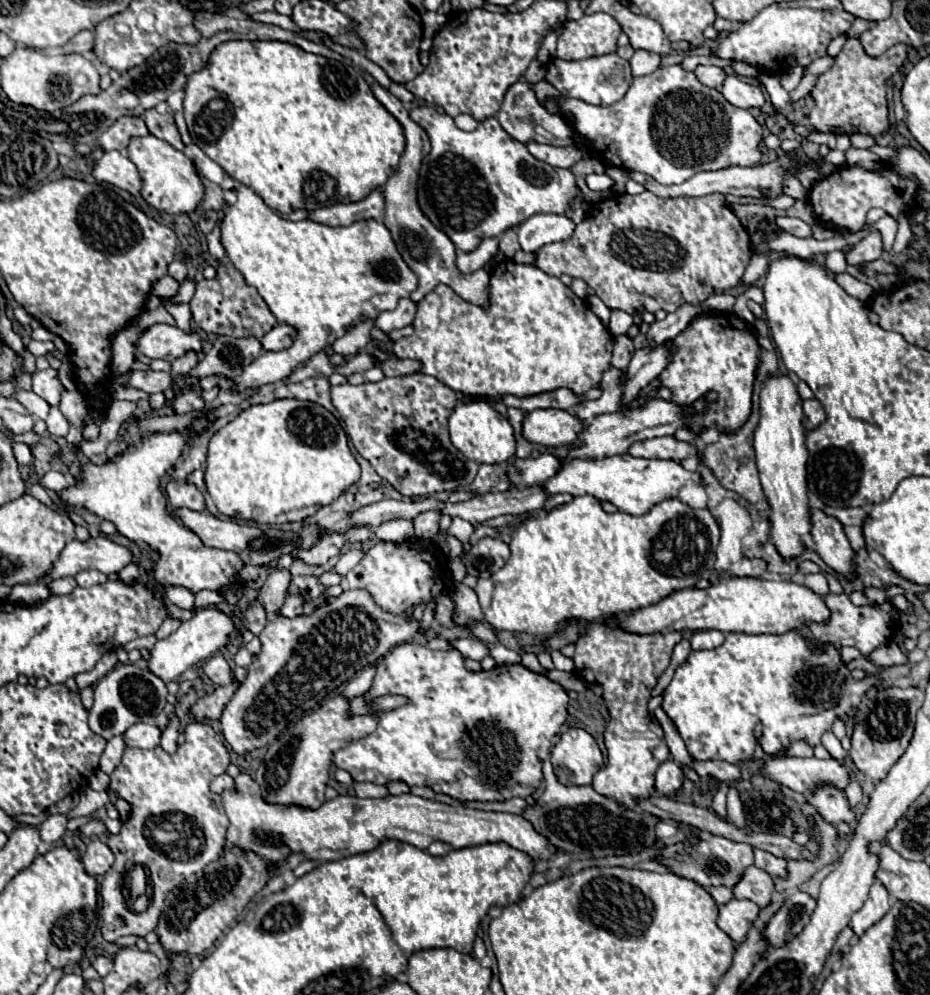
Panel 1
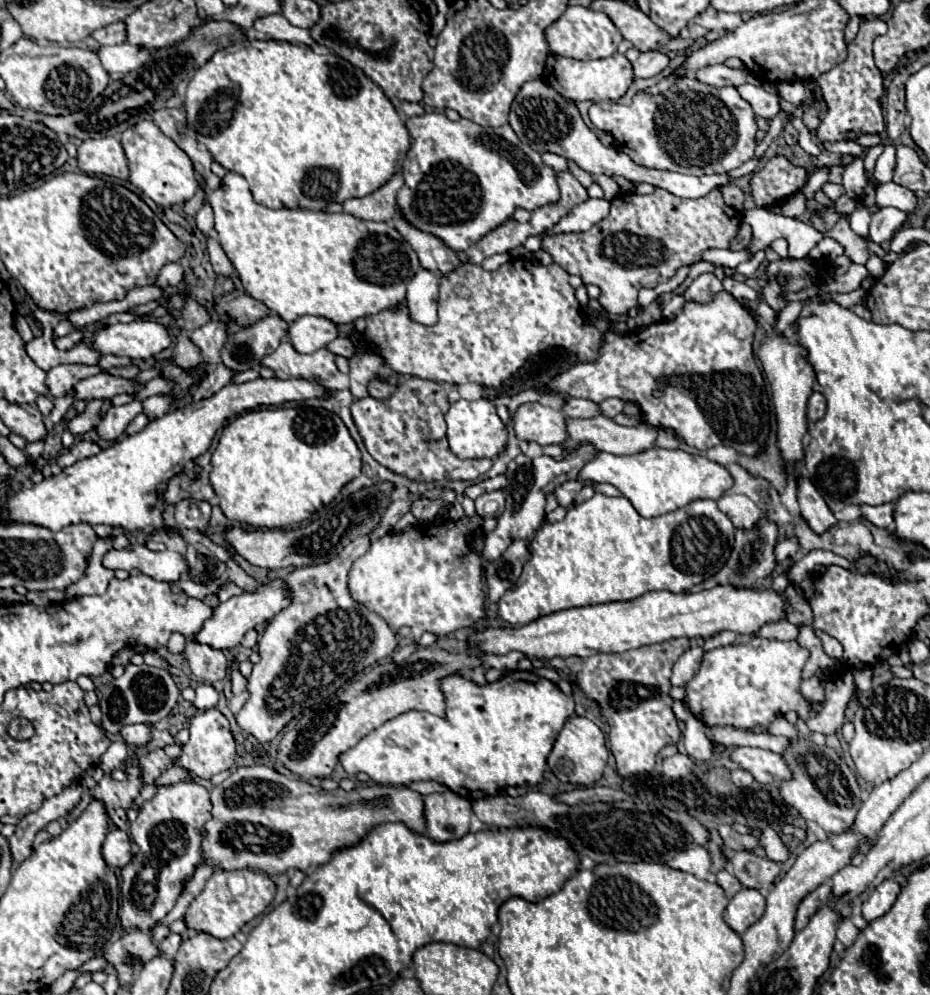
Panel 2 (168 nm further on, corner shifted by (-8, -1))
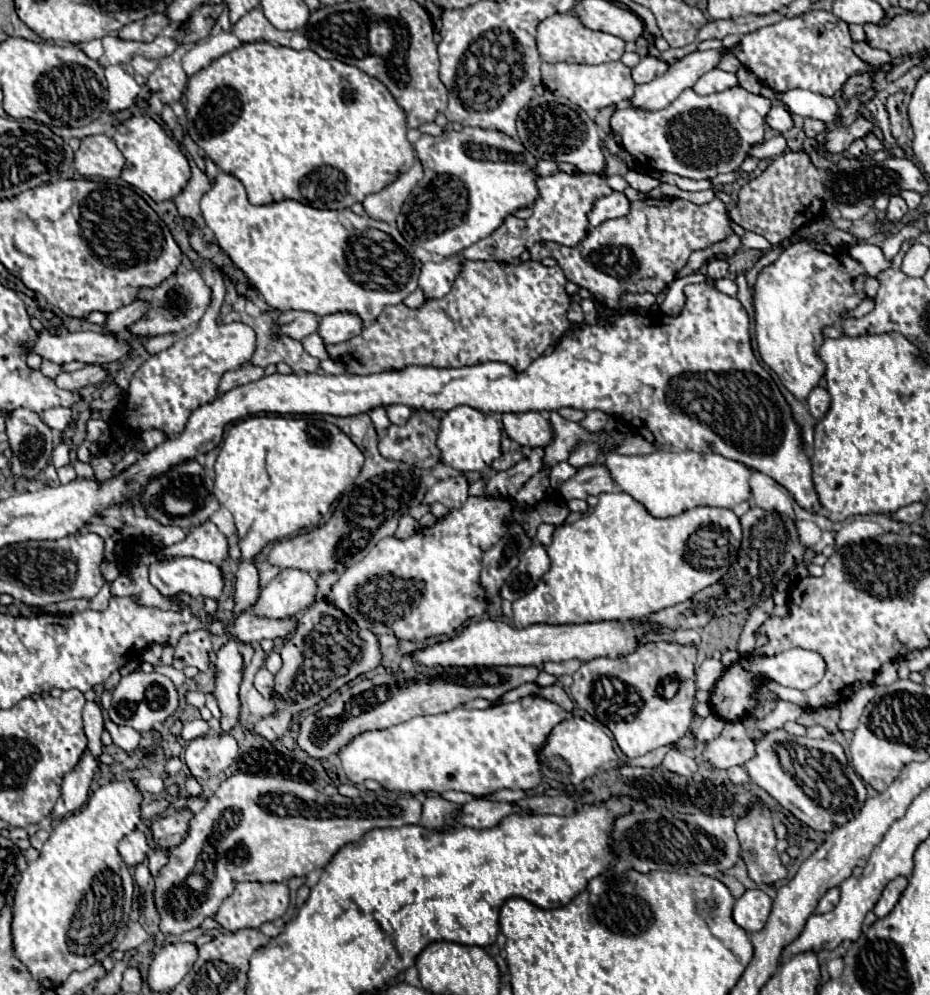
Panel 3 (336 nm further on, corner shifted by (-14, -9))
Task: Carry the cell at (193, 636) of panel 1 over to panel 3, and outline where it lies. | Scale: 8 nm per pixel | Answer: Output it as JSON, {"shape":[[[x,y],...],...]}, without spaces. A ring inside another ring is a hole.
{"shape":[[[282,569],[262,589],[258,603],[252,607],[252,613],[270,619],[296,615],[314,601],[316,587],[316,577],[312,577],[308,571]]]}

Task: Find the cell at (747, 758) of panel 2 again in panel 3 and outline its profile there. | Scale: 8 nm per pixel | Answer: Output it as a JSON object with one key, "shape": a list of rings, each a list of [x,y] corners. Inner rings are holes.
{"shape":[[[726,721],[722,733],[708,741],[702,749],[702,757],[718,767],[728,769],[732,765],[744,765],[754,755],[754,741],[748,737],[742,721]]]}

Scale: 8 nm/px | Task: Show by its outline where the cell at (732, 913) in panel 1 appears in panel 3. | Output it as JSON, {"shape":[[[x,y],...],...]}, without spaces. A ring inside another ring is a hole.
{"shape":[[[748,889],[734,903],[734,921],[748,933],[760,931],[770,915],[772,899],[760,889]]]}

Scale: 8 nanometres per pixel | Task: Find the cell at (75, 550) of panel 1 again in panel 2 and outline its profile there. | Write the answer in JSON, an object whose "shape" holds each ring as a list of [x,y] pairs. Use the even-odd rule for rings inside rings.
{"shape":[[[134,543],[128,549],[112,549],[102,559],[104,567],[116,571],[116,569],[140,569],[144,575],[174,583],[180,579],[180,575],[186,573],[186,561],[176,551],[150,551],[146,545]]]}

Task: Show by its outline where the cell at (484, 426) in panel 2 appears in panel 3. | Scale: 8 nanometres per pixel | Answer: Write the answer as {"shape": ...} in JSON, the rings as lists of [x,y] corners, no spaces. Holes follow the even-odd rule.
{"shape":[[[462,405],[462,407],[450,409],[440,419],[440,431],[438,431],[436,445],[442,453],[440,455],[442,463],[454,467],[456,471],[486,473],[490,469],[490,463],[502,455],[500,453],[500,437],[502,437],[500,423],[492,415],[486,415],[478,409]]]}

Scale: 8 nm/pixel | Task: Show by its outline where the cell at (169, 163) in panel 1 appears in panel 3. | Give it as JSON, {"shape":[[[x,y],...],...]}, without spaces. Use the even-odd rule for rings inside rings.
{"shape":[[[132,115],[130,119],[116,125],[112,135],[116,147],[126,159],[120,179],[148,193],[156,203],[166,201],[182,193],[184,185],[190,179],[190,165],[178,143],[148,115]]]}

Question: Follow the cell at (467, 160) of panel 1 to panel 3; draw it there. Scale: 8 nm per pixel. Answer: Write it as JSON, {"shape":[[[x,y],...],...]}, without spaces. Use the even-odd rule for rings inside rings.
{"shape":[[[464,127],[462,131],[444,131],[440,137],[422,135],[414,149],[422,161],[424,177],[396,219],[398,231],[414,247],[442,257],[456,255],[496,231],[504,217],[538,197],[534,155],[500,131]]]}

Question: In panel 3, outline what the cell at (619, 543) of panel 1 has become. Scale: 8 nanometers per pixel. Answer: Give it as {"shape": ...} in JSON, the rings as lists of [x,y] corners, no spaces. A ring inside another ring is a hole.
{"shape":[[[624,491],[598,495],[594,511],[570,525],[562,525],[554,533],[554,541],[546,547],[552,567],[526,597],[514,601],[514,625],[528,627],[534,623],[568,625],[568,623],[600,623],[600,621],[632,621],[648,617],[654,611],[682,603],[700,589],[716,583],[736,561],[742,541],[740,519],[730,509],[694,507],[676,517],[652,517],[642,503]]]}

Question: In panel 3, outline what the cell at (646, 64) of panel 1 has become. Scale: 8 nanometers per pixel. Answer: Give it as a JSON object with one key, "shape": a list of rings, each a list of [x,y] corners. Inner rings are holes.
{"shape":[[[644,57],[632,69],[632,79],[634,79],[634,83],[650,83],[658,75],[662,75],[666,69],[668,69],[668,65],[664,61],[654,59],[654,57]]]}

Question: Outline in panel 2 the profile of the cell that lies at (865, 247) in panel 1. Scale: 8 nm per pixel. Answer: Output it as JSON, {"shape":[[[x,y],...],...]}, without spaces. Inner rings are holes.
{"shape":[[[884,207],[872,215],[870,223],[870,241],[884,245],[888,243],[900,229],[902,223],[906,221],[906,213],[894,207]]]}

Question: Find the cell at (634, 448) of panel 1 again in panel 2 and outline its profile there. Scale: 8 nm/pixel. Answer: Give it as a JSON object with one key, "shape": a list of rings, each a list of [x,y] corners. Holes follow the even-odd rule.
{"shape":[[[598,415],[592,419],[568,419],[568,435],[574,445],[588,441],[598,451],[612,455],[634,455],[636,451],[654,447],[658,429],[644,421],[634,427],[622,427],[610,417]]]}

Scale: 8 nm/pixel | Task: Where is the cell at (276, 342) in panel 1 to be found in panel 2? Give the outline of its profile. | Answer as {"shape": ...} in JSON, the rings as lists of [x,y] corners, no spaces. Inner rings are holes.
{"shape":[[[304,315],[288,325],[288,339],[300,353],[314,353],[338,337],[336,325],[324,317]]]}

